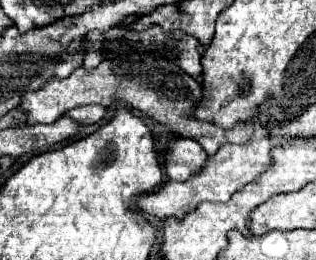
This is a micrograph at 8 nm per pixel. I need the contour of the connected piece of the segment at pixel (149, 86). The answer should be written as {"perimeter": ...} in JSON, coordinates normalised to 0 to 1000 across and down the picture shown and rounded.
{"perimeter":[[[415,212],[415,219],[370,219],[339,227],[294,273],[237,265],[212,304],[149,304],[130,342],[79,358],[60,396],[60,427],[79,442],[85,481],[117,473],[168,473],[206,427],[250,412],[250,404],[326,404],[345,412],[358,388],[396,388],[421,419],[453,427],[459,442],[484,450],[491,465],[516,473],[541,512],[573,527],[598,527],[623,542],[655,596],[680,596],[706,550],[788,550],[807,473],[750,473],[731,496],[706,496],[680,473],[636,465],[617,450],[617,412],[630,404],[636,327],[592,288],[566,250],[528,227],[478,227],[478,212]]]}

